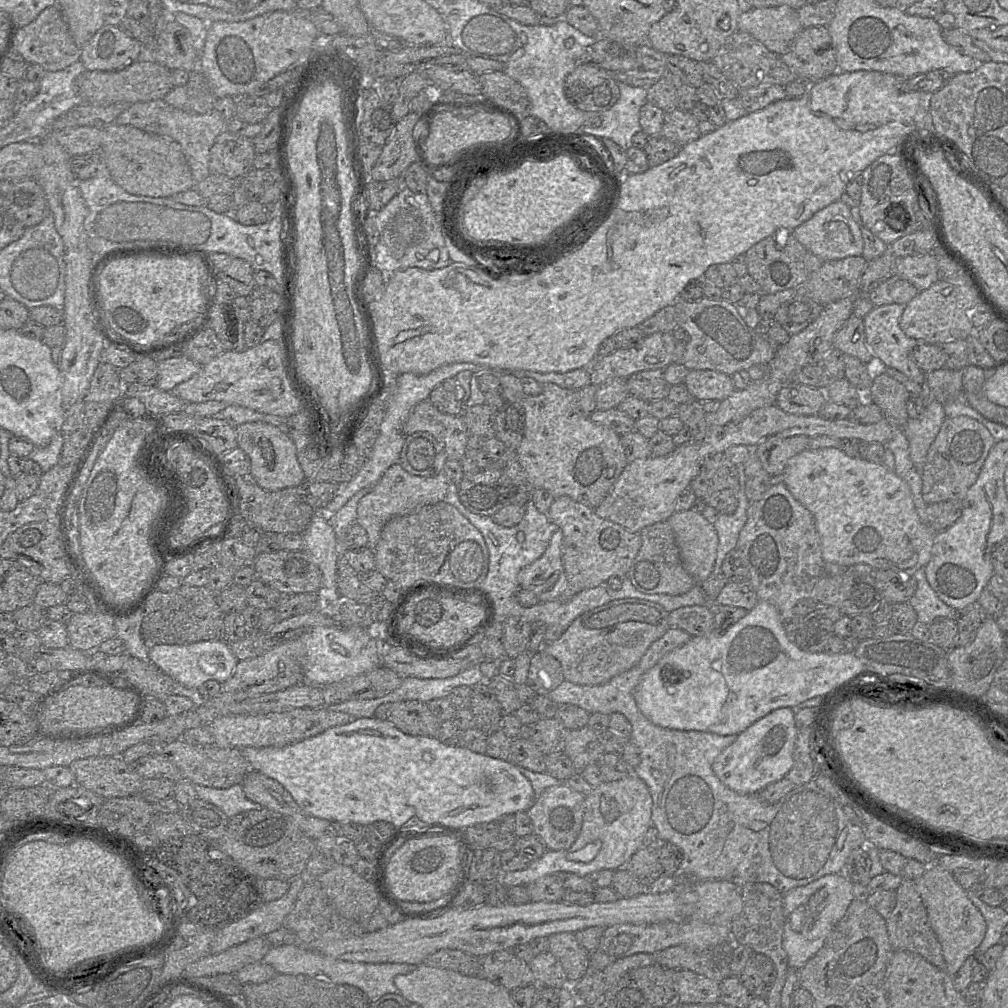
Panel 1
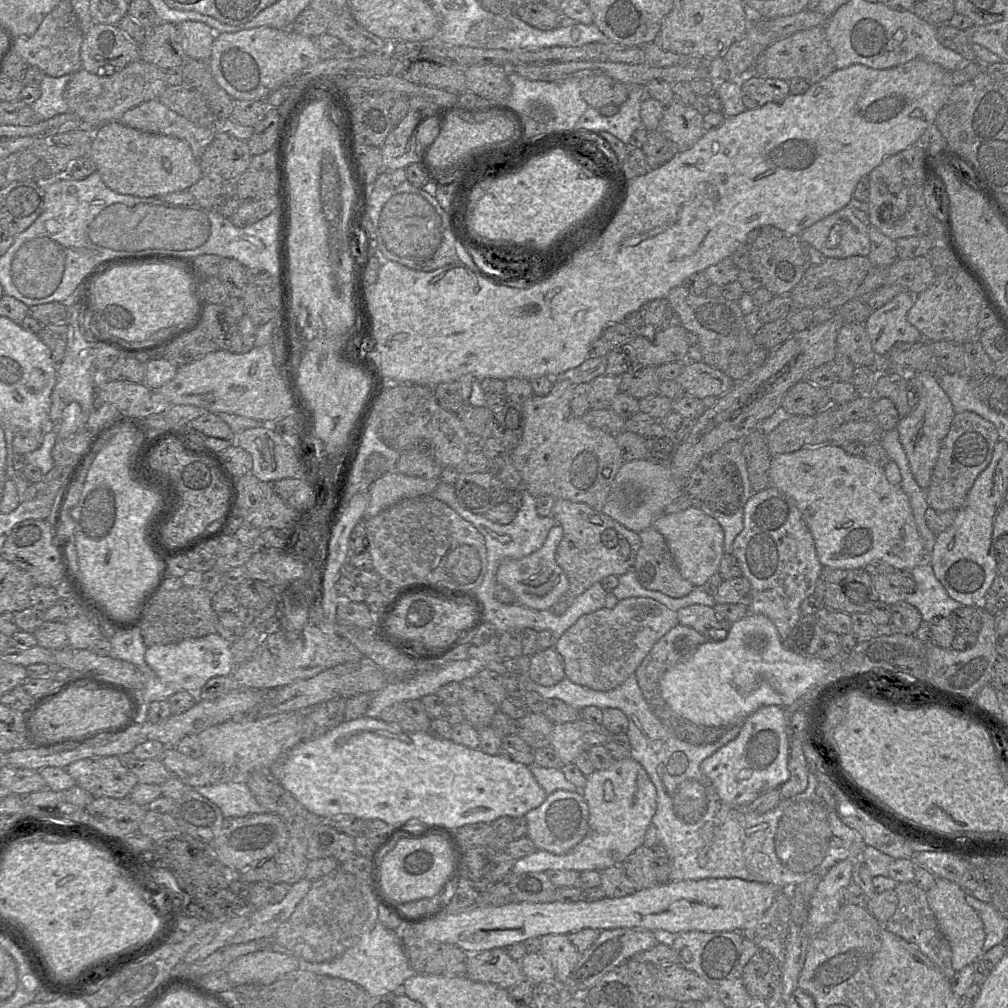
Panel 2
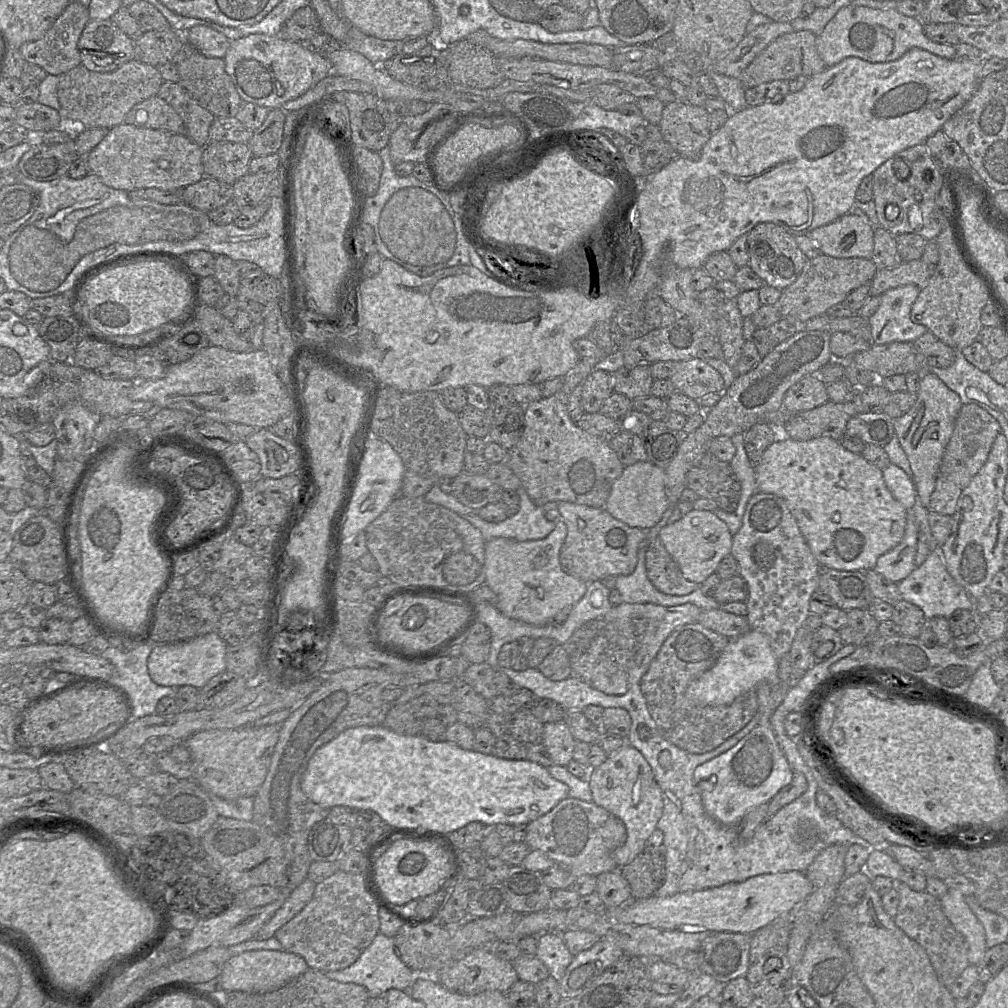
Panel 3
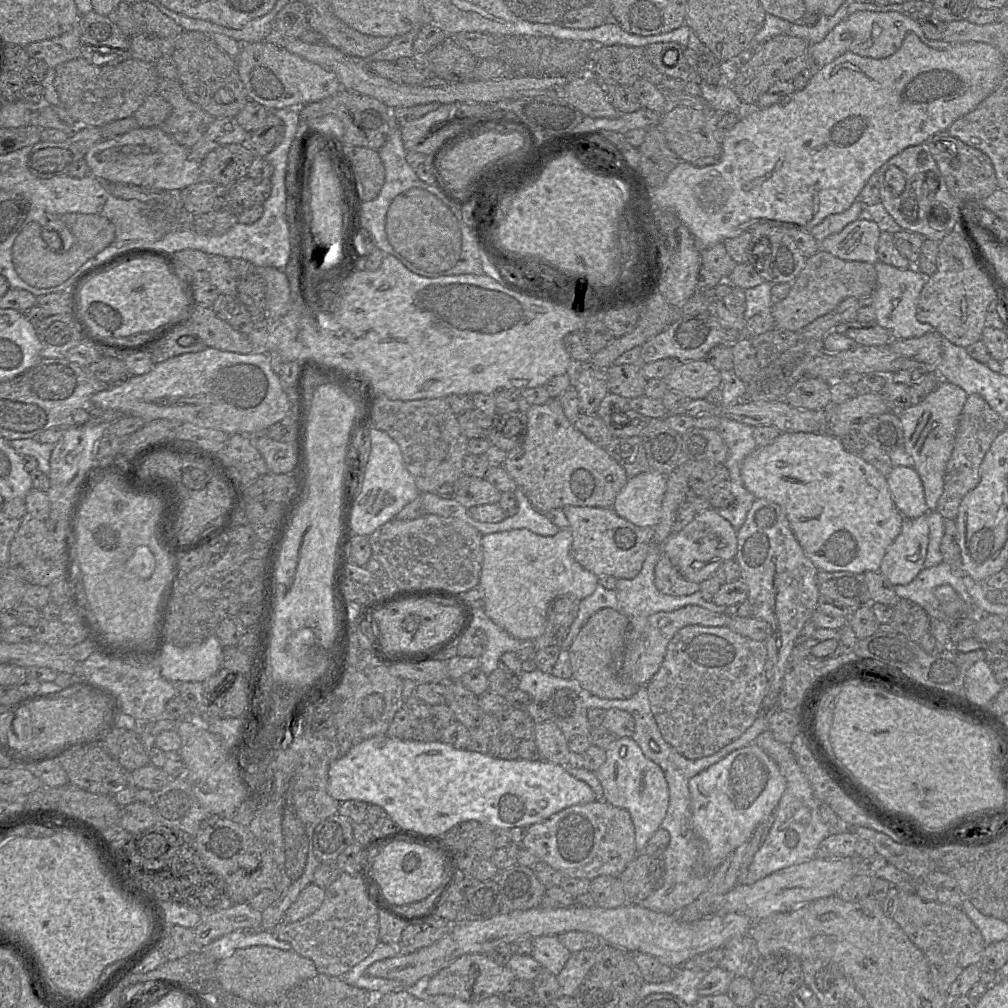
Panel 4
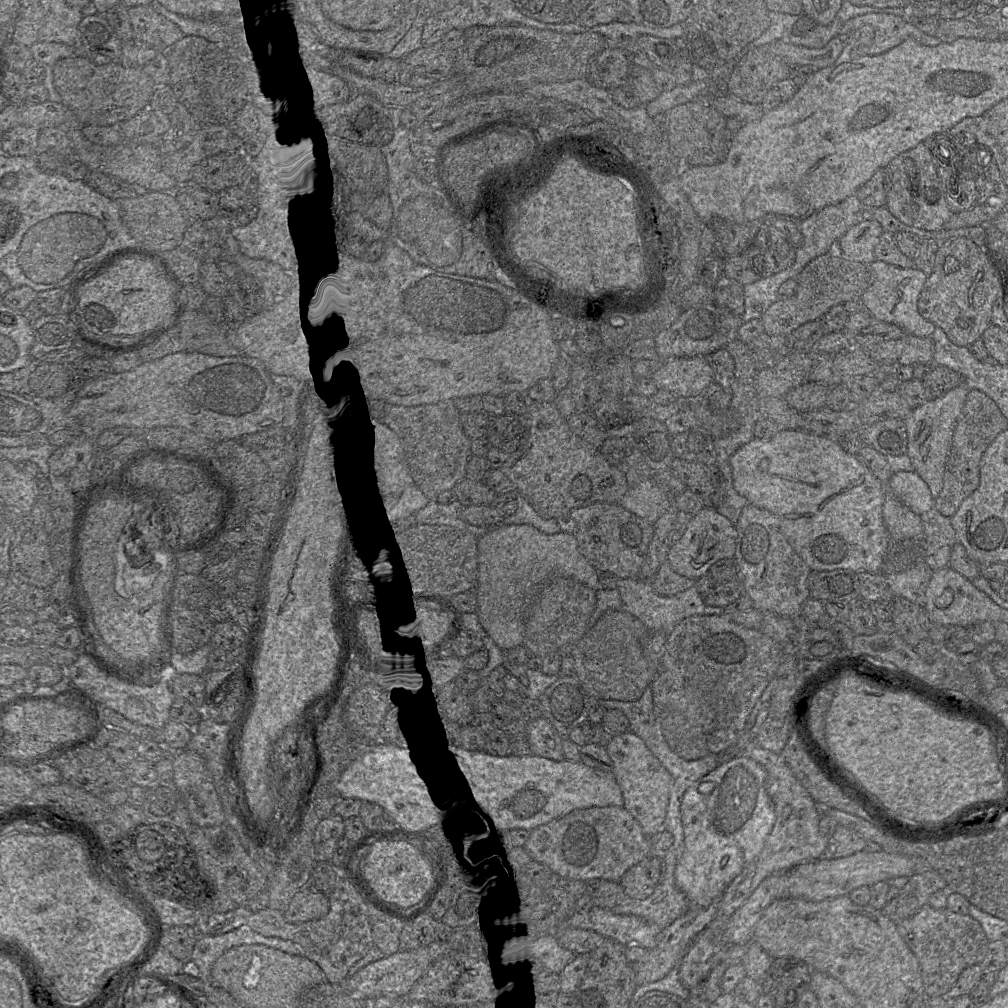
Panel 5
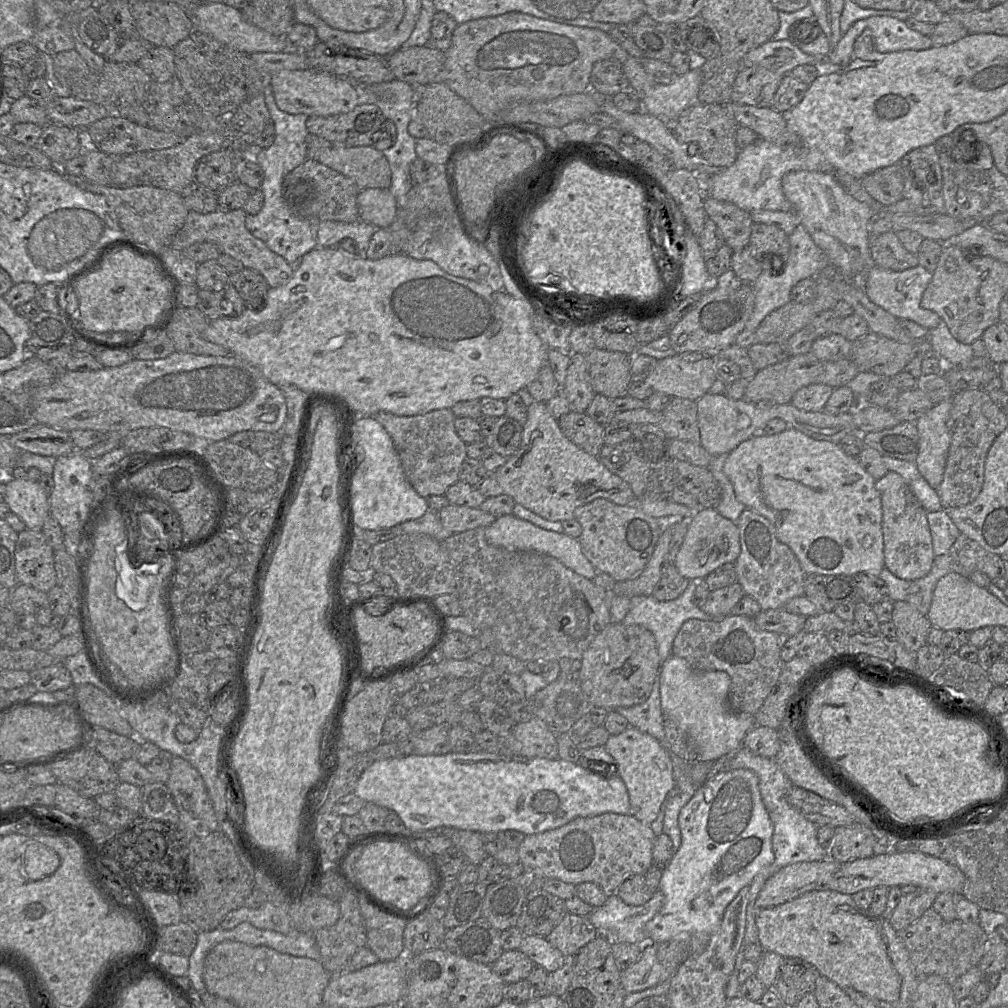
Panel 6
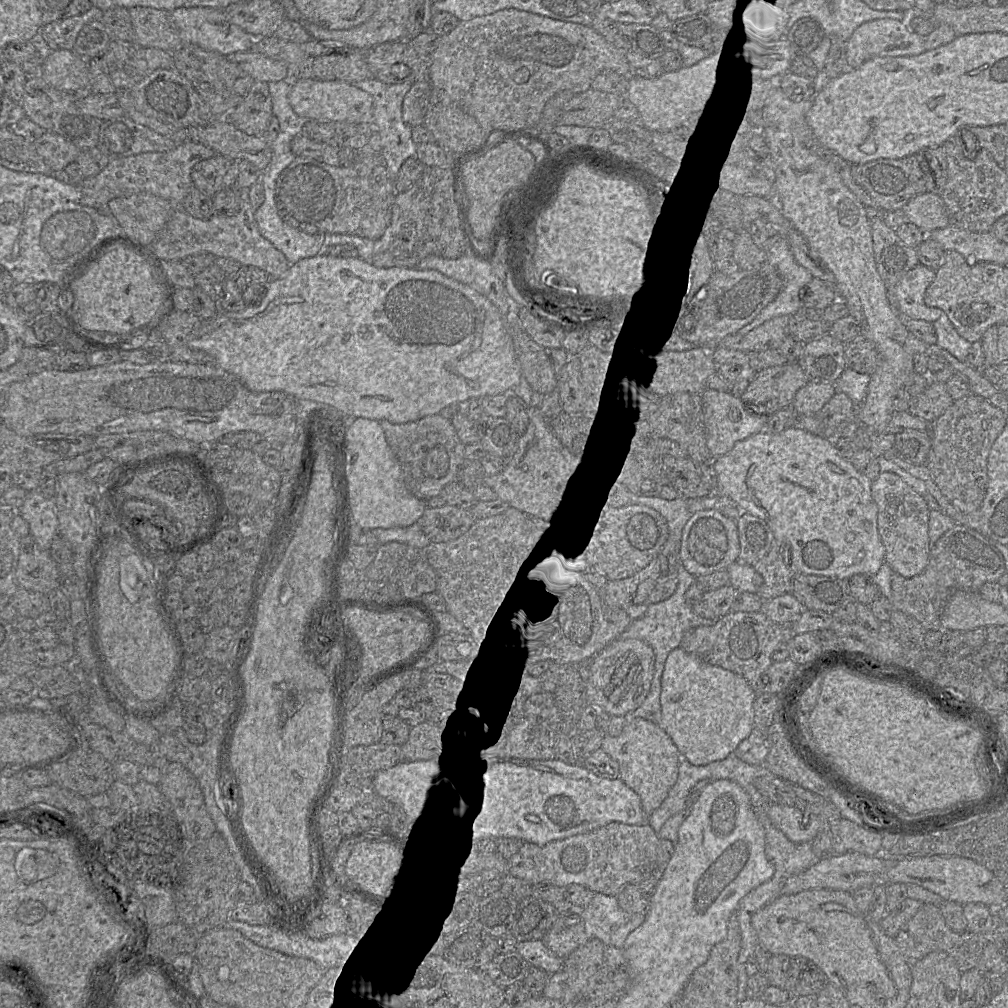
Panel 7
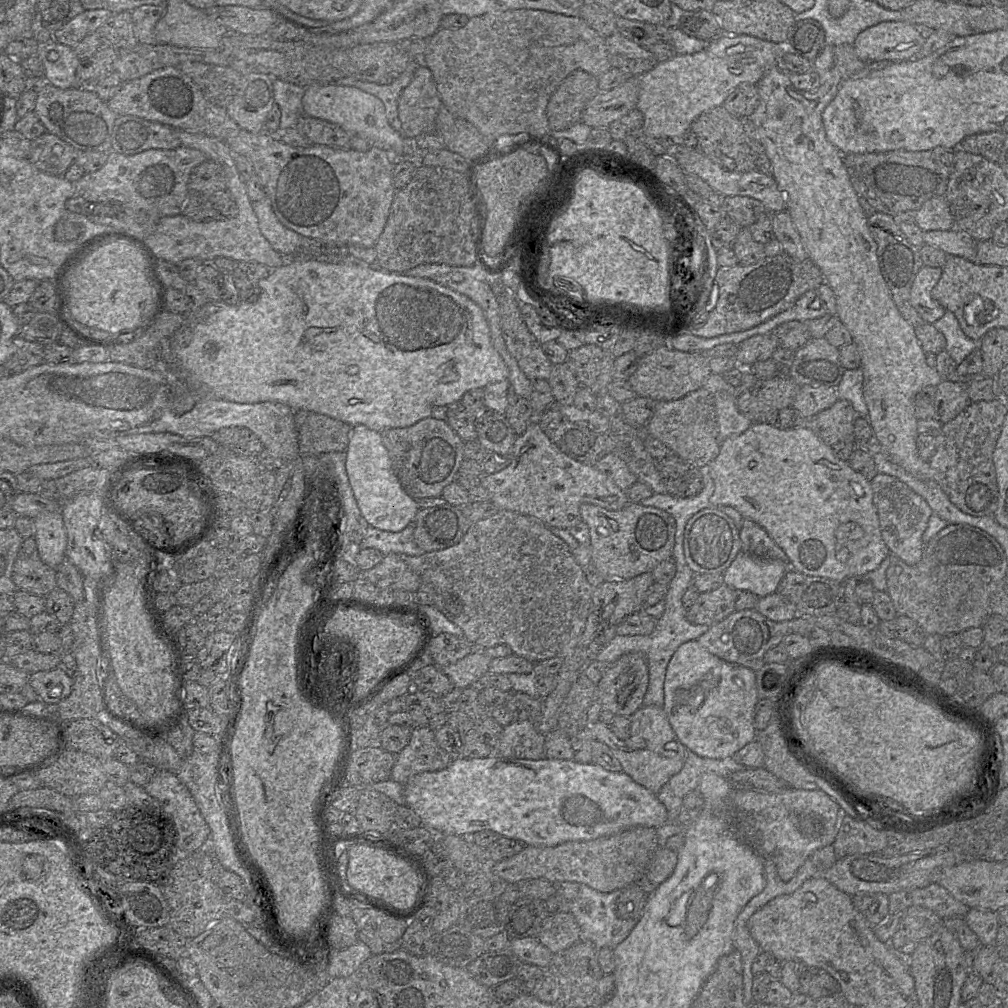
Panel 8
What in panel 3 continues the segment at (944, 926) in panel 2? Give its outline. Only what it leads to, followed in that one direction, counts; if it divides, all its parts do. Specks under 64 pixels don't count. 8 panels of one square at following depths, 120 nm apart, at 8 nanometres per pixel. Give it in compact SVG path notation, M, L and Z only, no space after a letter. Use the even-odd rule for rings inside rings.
M949 888L940 899L940 904L945 916L968 944L970 965L981 965L988 949L985 929L965 902L965 896L960 891Z

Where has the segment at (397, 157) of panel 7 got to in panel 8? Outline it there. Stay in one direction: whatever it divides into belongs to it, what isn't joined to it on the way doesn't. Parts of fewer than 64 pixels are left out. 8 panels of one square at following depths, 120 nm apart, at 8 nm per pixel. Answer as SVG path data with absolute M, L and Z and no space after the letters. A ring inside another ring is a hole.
M416 58L415 64L411 64L397 79L387 85L365 82L353 77L339 79L335 84L356 87L379 98L384 104L389 124L393 129L402 133L401 121L398 114L398 98L412 81L414 72L420 64L422 64L421 58Z

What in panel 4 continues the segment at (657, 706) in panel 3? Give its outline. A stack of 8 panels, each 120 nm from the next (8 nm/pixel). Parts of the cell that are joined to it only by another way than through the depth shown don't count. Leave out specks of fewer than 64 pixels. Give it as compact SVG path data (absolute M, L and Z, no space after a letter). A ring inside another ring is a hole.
M688 625L678 630L667 645L666 653L659 670L646 684L650 709L663 739L679 754L690 760L710 756L737 739L753 724L757 716L761 713L761 703L767 694L768 680L765 675L766 660L767 649L763 642L755 641L737 634L727 626L710 627L701 625Z

